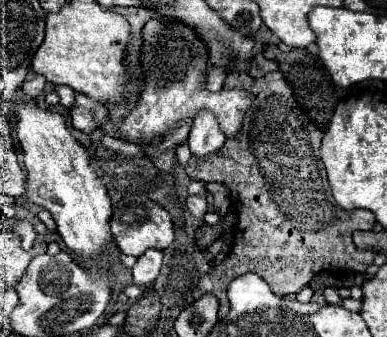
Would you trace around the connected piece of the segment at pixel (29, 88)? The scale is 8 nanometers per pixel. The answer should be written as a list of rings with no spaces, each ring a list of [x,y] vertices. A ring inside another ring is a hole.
[[[34,75],[32,79],[28,79],[28,81],[22,85],[22,91],[24,91],[26,97],[36,99],[36,97],[42,93],[44,85],[46,85],[46,79],[44,79],[42,75]]]

